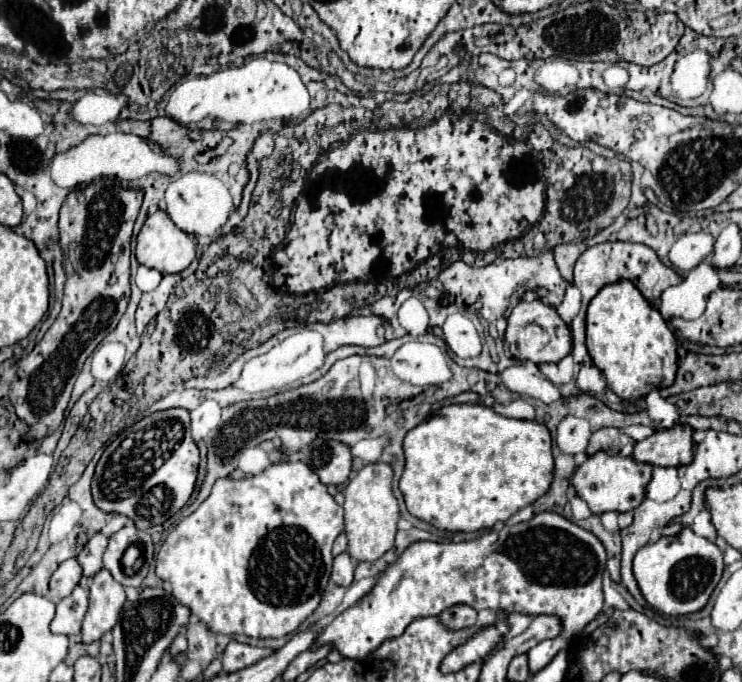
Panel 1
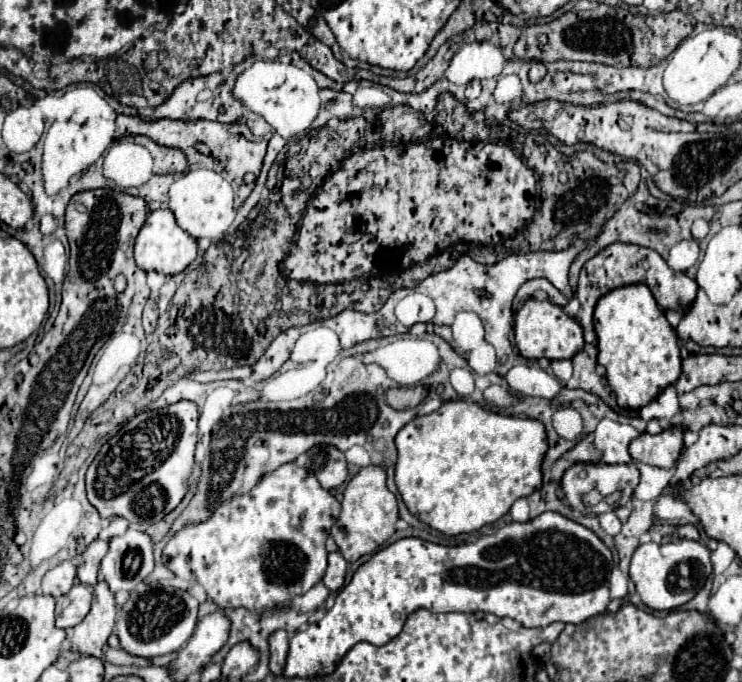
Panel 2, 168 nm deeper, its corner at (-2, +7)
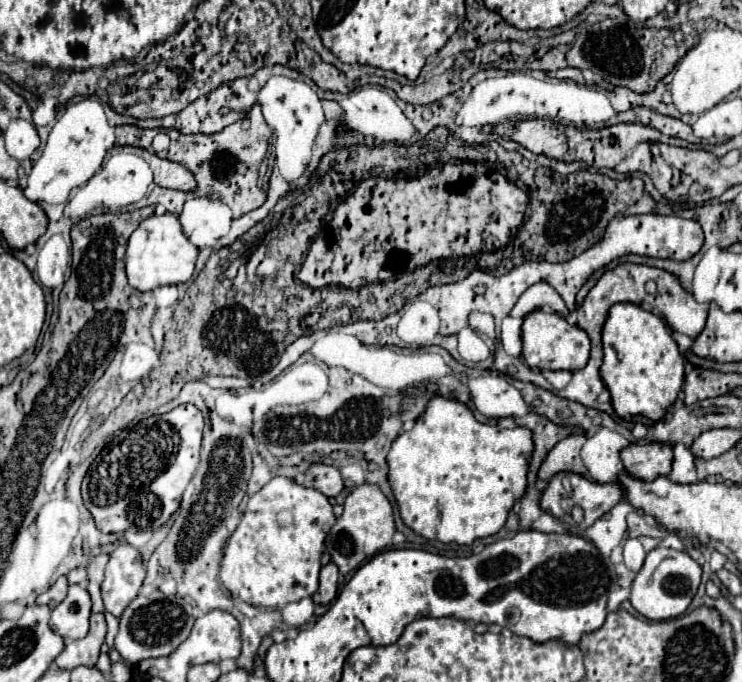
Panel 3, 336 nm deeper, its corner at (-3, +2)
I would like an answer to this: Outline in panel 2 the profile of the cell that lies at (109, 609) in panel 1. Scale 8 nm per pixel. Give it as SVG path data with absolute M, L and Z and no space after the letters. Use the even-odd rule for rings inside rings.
M100 577L94 587L94 599L92 609L84 617L80 625L74 627L72 637L72 649L82 655L102 655L102 647L106 645L108 637L114 631L114 619L116 619L116 595L110 591L108 583Z

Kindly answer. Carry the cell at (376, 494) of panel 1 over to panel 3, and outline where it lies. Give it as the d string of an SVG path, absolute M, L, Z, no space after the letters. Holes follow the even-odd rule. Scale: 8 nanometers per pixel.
M363 484L357 486L345 500L343 514L331 528L325 550L331 554L331 562L339 568L339 572L345 576L349 572L355 572L361 564L371 560L381 550L389 548L395 534L395 522L393 522L393 508L385 494L375 484Z

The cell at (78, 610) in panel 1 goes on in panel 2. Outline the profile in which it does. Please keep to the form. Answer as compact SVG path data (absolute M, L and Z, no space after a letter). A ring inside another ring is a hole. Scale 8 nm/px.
M76 583L70 589L70 593L56 599L56 627L60 627L60 629L76 627L90 611L92 591L94 591L94 587Z

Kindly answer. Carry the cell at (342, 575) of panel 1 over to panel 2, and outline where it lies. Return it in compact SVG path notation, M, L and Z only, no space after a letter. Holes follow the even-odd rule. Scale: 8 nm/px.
M340 551L336 553L330 553L328 555L328 569L326 569L326 575L324 575L324 585L330 589L330 591L338 591L344 587L344 579L346 579L346 571L348 571L348 563L346 559L342 557Z

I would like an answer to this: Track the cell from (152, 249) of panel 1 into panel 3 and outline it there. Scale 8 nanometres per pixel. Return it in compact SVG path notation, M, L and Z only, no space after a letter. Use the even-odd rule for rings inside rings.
M165 212L163 216L145 218L137 230L131 234L125 252L125 268L129 284L139 292L149 292L159 286L183 284L193 276L197 260L197 248L183 236L183 228L177 216Z

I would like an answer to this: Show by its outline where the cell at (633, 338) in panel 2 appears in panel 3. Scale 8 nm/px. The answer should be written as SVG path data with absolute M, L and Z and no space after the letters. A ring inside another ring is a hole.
M629 302L615 304L603 328L603 352L601 378L611 392L615 414L623 420L643 416L649 420L645 424L659 422L683 388L685 366L685 358L679 352L665 320Z

